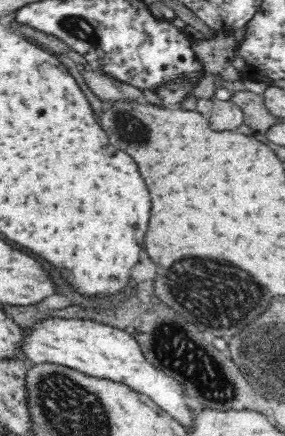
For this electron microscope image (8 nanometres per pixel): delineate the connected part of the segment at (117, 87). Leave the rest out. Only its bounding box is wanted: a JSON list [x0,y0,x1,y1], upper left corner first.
[81,68,144,101]

